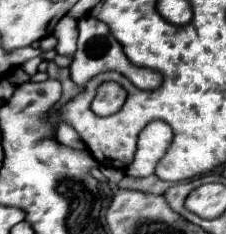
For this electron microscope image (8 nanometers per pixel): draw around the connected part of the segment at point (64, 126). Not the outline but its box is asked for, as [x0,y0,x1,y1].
[57,123,85,149]

